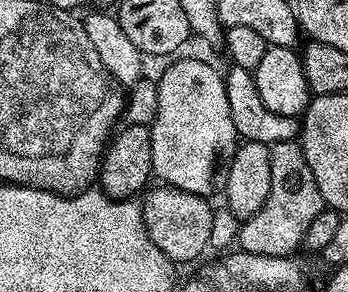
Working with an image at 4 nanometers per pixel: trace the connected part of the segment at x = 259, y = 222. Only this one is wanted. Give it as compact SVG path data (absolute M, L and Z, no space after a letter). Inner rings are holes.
M295 141L276 142L270 145L270 165L272 166L272 190L264 206L254 216L249 216L239 227L237 243L242 244L250 256L278 256L290 254L303 241L308 222L324 210L322 195L312 178L312 170L301 147Z

